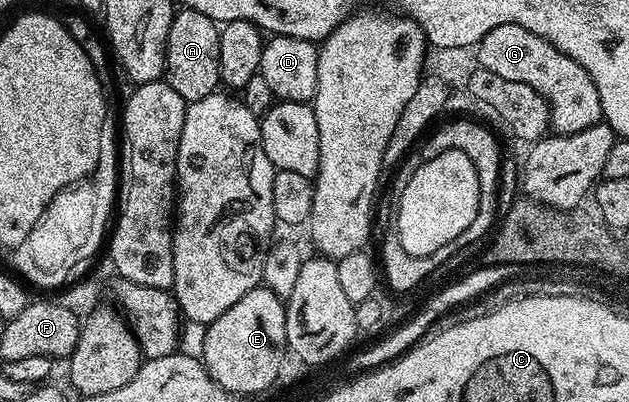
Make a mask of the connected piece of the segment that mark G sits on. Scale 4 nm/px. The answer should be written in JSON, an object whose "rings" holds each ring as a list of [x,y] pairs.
{"rings":[[[504,23],[500,27],[492,27],[488,35],[476,47],[478,53],[477,64],[481,68],[492,71],[492,75],[500,75],[500,79],[512,79],[516,83],[528,83],[550,105],[550,129],[555,134],[579,133],[588,127],[599,124],[602,121],[602,108],[600,107],[600,95],[596,91],[596,83],[592,83],[592,75],[576,59],[564,55],[552,43],[532,35],[524,27],[516,23]]]}

